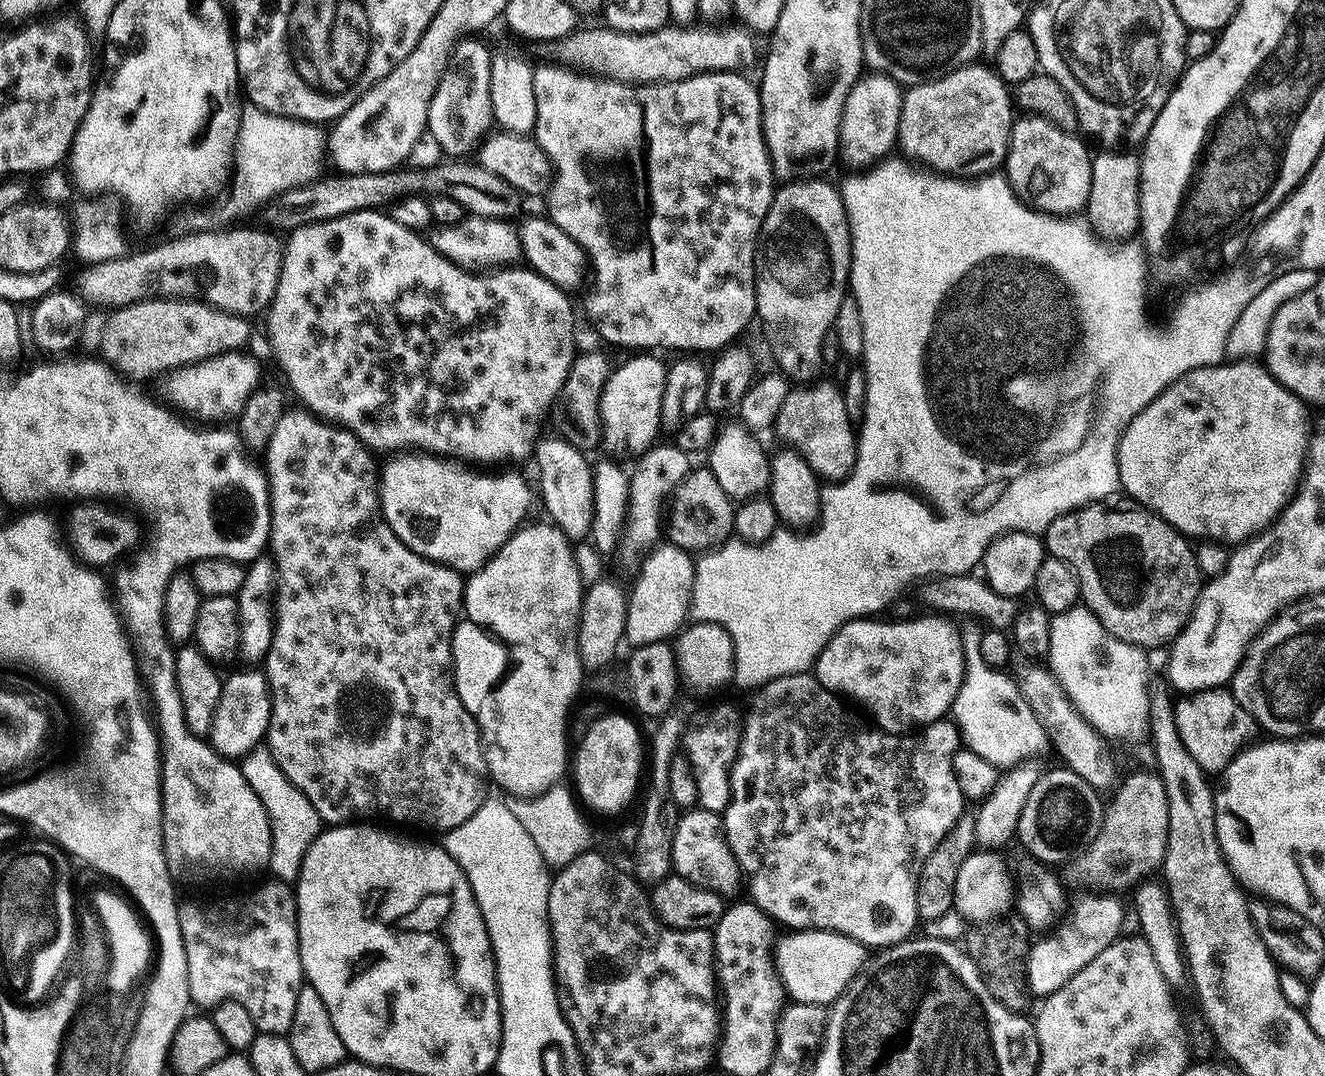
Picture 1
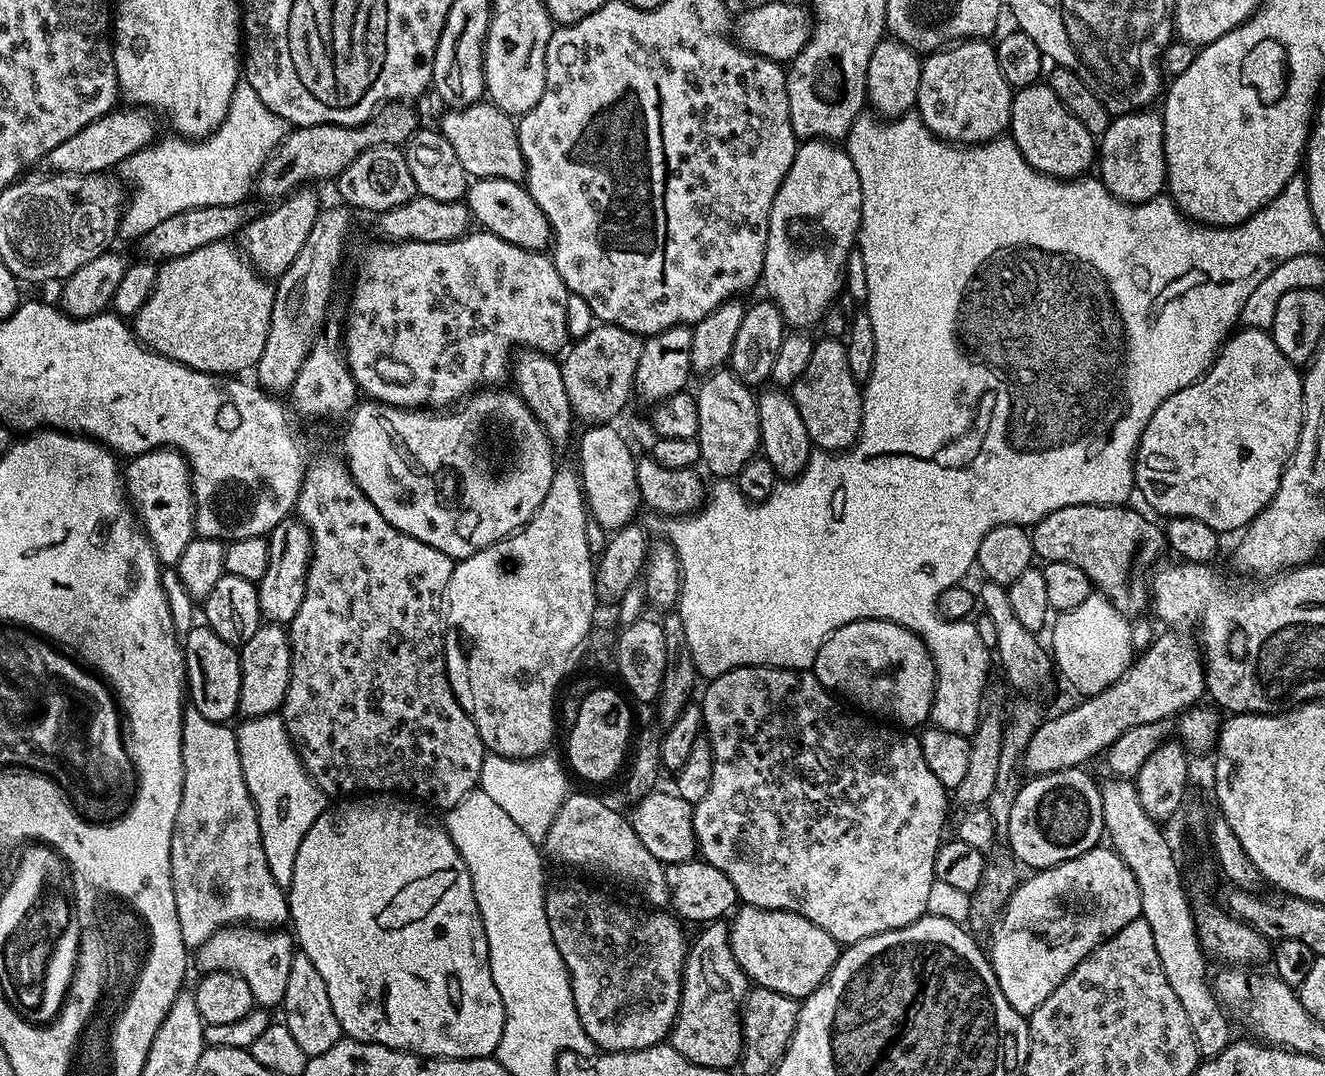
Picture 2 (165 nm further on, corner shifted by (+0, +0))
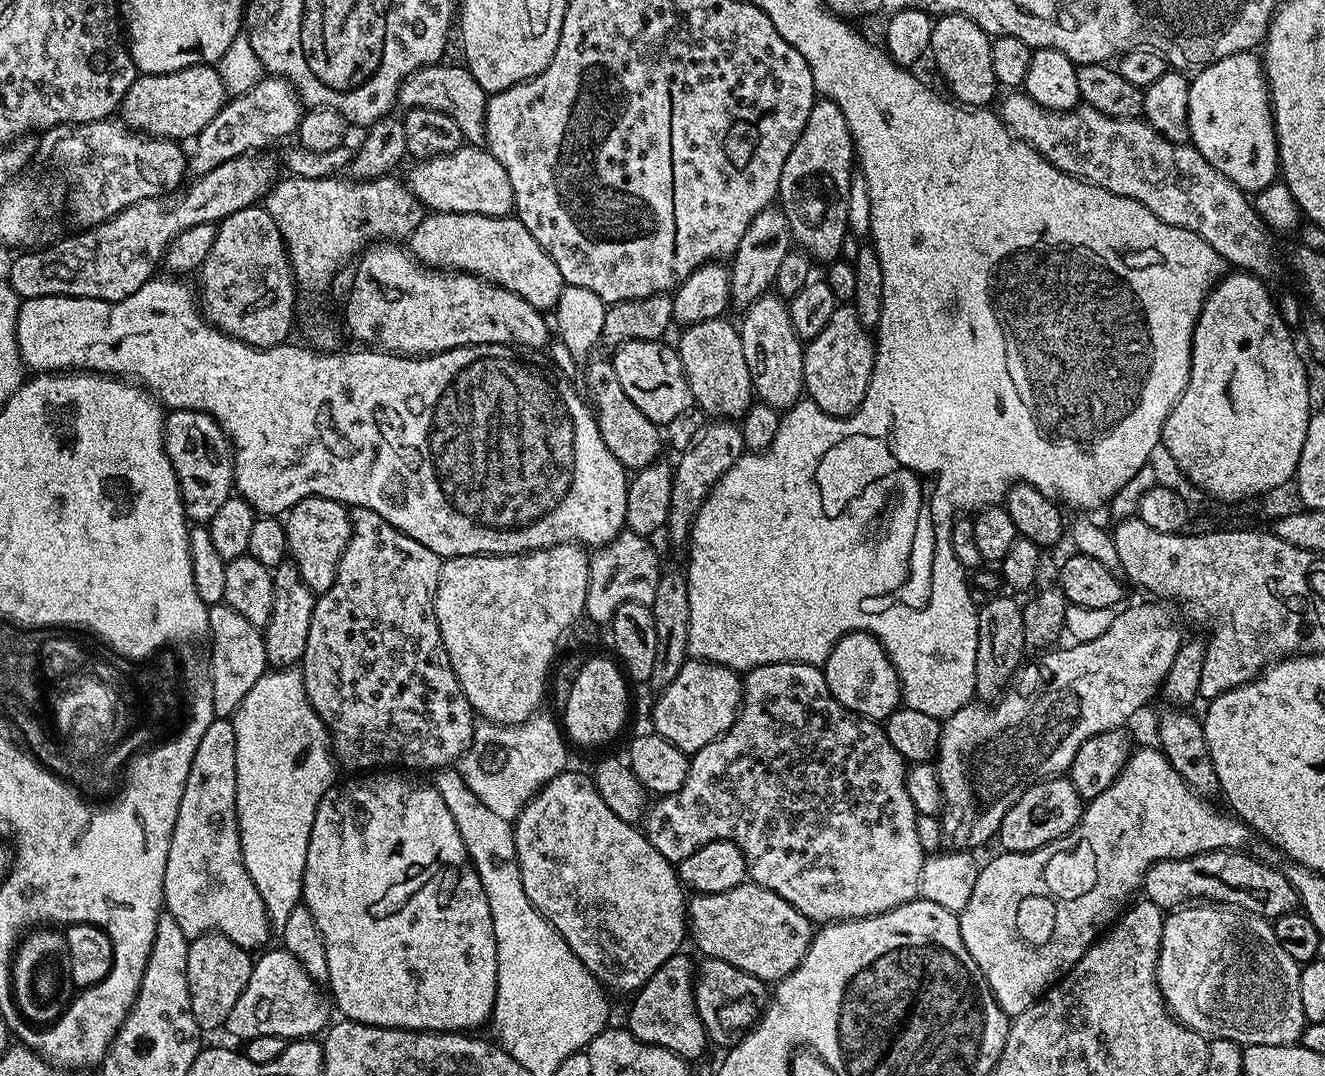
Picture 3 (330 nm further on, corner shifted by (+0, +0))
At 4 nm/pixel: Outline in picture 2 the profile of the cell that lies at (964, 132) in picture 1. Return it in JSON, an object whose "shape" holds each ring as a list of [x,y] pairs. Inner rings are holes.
{"shape":[[[987,39],[962,40],[923,61],[915,111],[939,140],[957,146],[995,140],[1012,122],[1014,89],[998,70],[995,47]]]}

